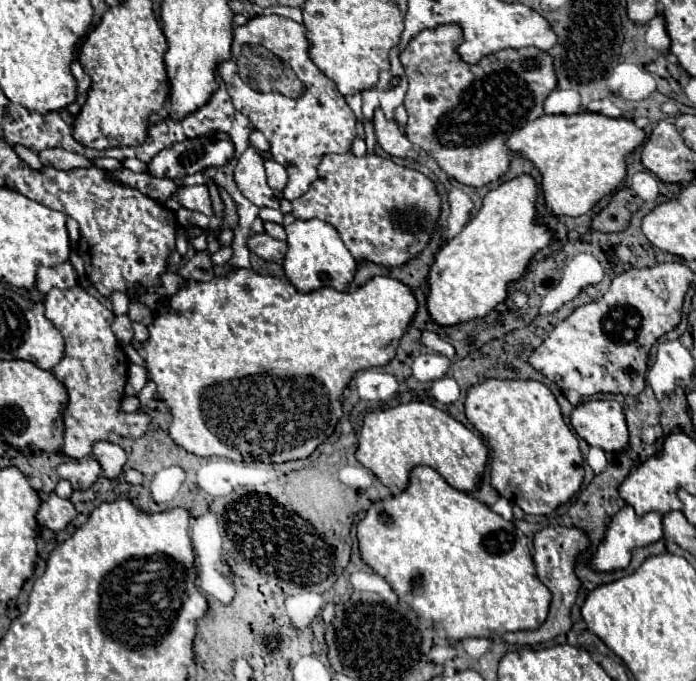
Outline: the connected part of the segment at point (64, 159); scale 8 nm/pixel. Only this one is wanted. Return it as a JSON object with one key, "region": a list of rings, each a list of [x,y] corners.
{"region":[[[43,149],[37,153],[43,165],[51,165],[55,169],[77,169],[77,167],[91,167],[89,159],[65,149]]]}

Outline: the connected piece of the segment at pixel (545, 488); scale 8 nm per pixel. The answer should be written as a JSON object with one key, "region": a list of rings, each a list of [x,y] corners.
{"region":[[[487,379],[475,387],[469,389],[467,393],[467,399],[465,399],[465,415],[467,419],[471,421],[471,425],[481,433],[481,437],[489,443],[491,447],[491,485],[499,491],[501,497],[509,499],[511,503],[519,505],[525,513],[529,515],[549,515],[551,511],[555,511],[561,503],[567,503],[581,487],[583,483],[583,455],[581,455],[581,449],[579,449],[579,441],[577,437],[571,433],[571,429],[565,425],[563,421],[563,415],[561,415],[561,409],[559,409],[559,403],[555,399],[555,395],[539,381],[523,381],[523,379],[513,379],[513,381],[501,381],[501,379]]]}

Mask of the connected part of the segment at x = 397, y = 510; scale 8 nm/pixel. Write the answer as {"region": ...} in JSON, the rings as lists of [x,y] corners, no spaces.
{"region":[[[415,467],[409,487],[397,497],[373,503],[357,525],[361,561],[391,585],[399,601],[407,603],[421,619],[433,621],[455,641],[467,637],[493,639],[507,631],[537,629],[547,619],[551,593],[537,579],[533,559],[519,539],[511,521],[497,517],[469,493],[453,489],[431,467]]]}

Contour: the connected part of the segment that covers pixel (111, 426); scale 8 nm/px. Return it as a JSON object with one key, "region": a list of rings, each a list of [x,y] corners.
{"region":[[[75,285],[71,289],[51,289],[45,295],[45,317],[61,331],[65,339],[65,357],[53,369],[53,375],[65,385],[69,393],[69,403],[63,411],[63,453],[73,459],[83,459],[91,453],[93,443],[107,441],[109,435],[129,439],[145,435],[151,417],[143,411],[121,411],[129,359],[111,331],[111,323],[115,319],[113,311],[97,301],[87,289]]]}

